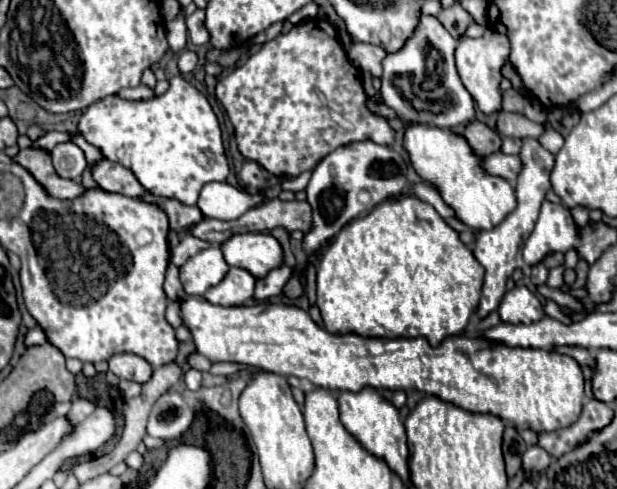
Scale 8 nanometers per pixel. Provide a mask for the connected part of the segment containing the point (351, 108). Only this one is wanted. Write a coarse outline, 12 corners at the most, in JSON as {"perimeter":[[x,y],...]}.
{"perimeter":[[323,17],[267,41],[215,93],[277,177],[393,143]]}

